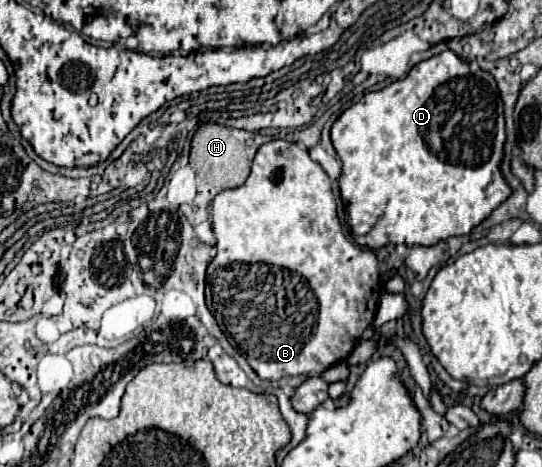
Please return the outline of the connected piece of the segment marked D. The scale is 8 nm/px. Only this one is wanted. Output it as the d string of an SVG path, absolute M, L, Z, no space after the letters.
M446 50L442 54L436 54L420 64L416 64L410 74L404 80L392 82L390 86L368 92L360 102L352 104L332 126L332 144L342 160L342 174L338 178L340 184L340 198L350 218L350 228L354 242L366 248L380 248L386 244L406 244L406 246L434 246L440 240L446 240L450 236L468 234L474 226L478 226L484 218L492 214L492 210L502 204L510 196L510 188L504 182L500 174L500 160L502 160L502 146L506 140L504 130L504 112L502 112L502 100L498 94L496 80L488 72L476 72L472 74L468 64L460 60L452 50Z

